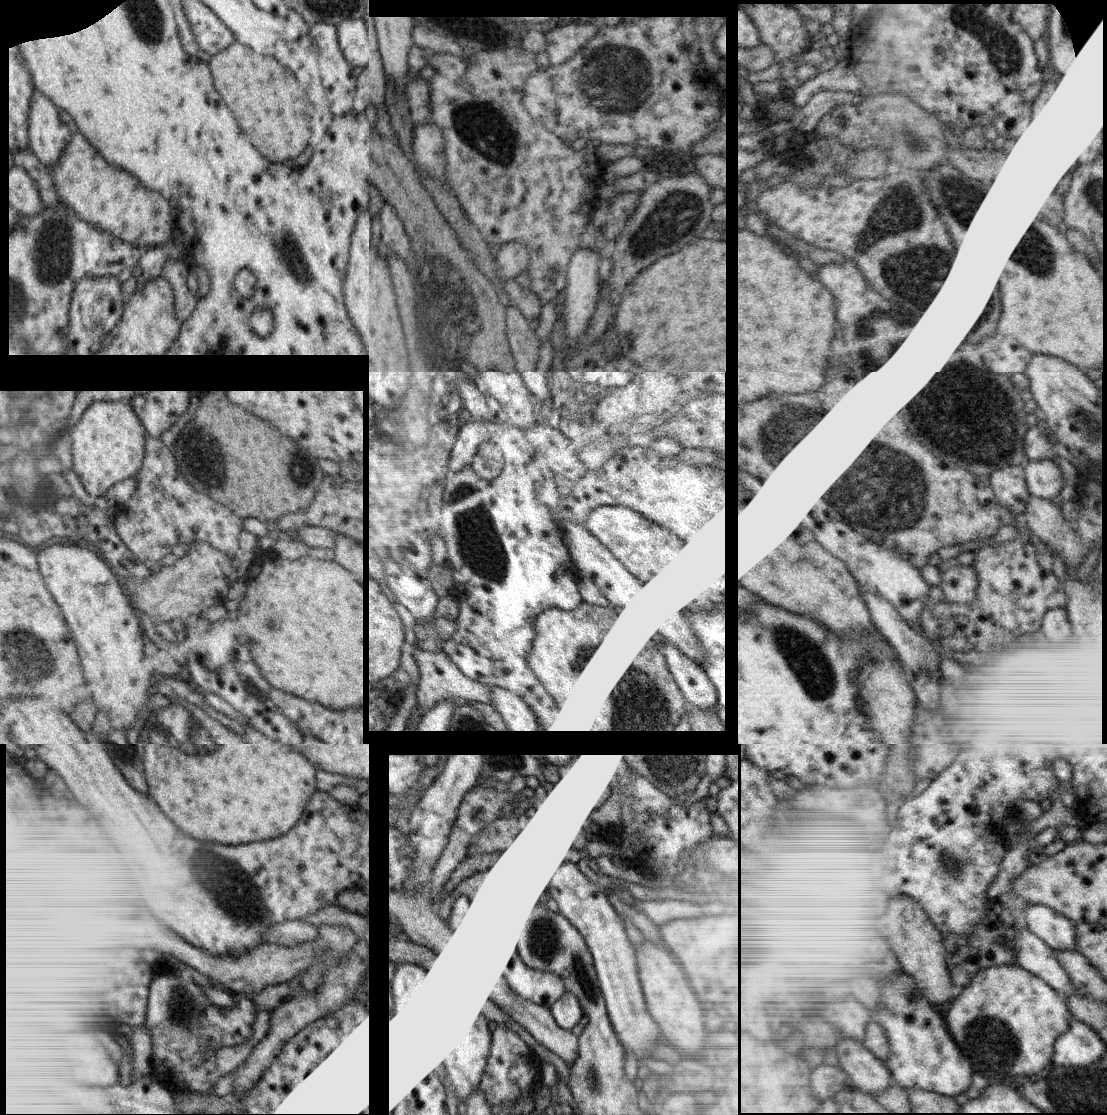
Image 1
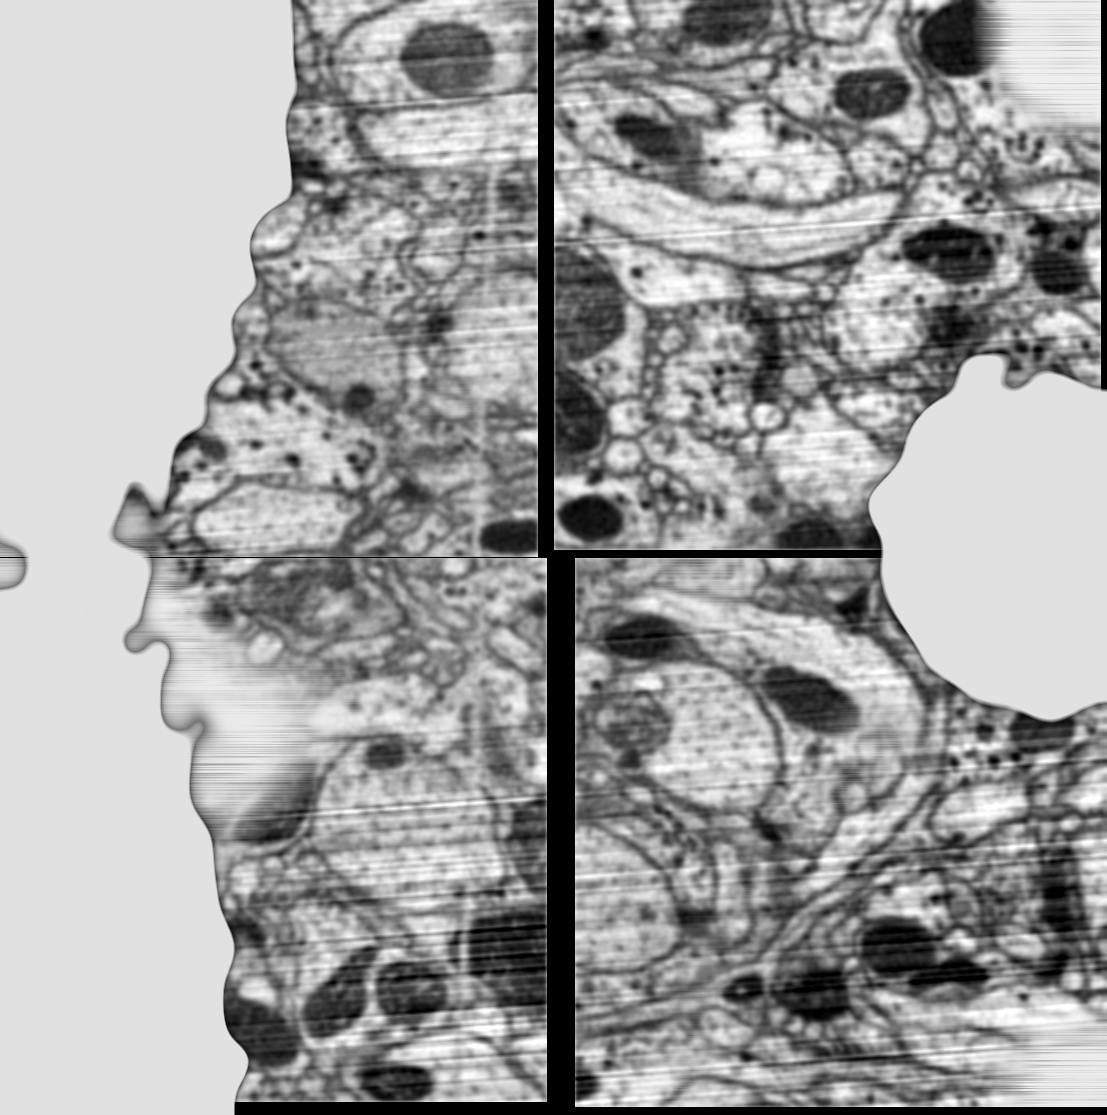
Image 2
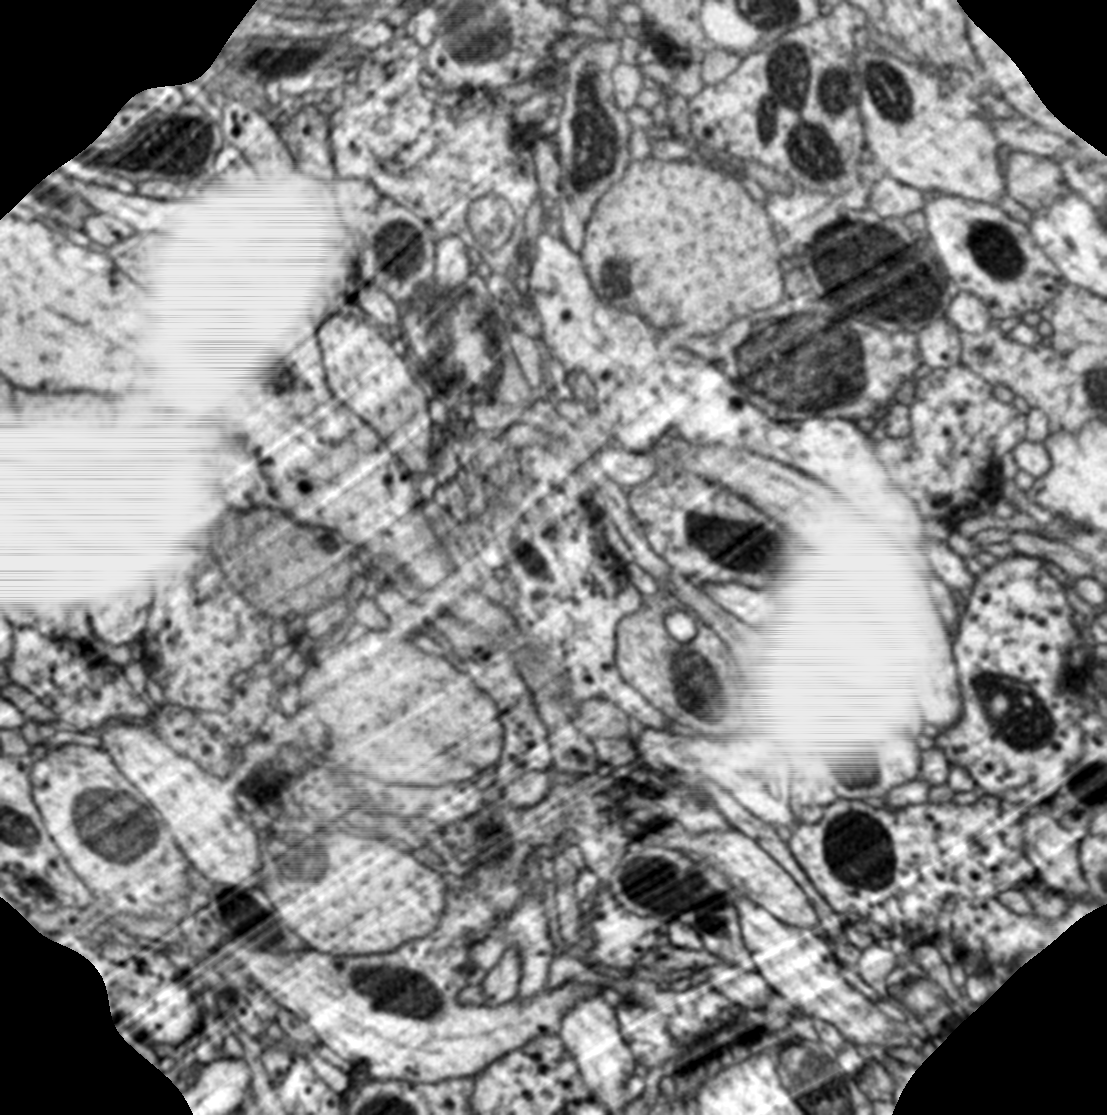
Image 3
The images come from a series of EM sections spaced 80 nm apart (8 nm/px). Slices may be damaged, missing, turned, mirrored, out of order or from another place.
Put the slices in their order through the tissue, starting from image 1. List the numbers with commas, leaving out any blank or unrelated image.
1, 2, 3

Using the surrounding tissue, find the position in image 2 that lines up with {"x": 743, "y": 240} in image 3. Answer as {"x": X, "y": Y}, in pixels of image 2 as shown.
{"x": 436, "y": 877}

